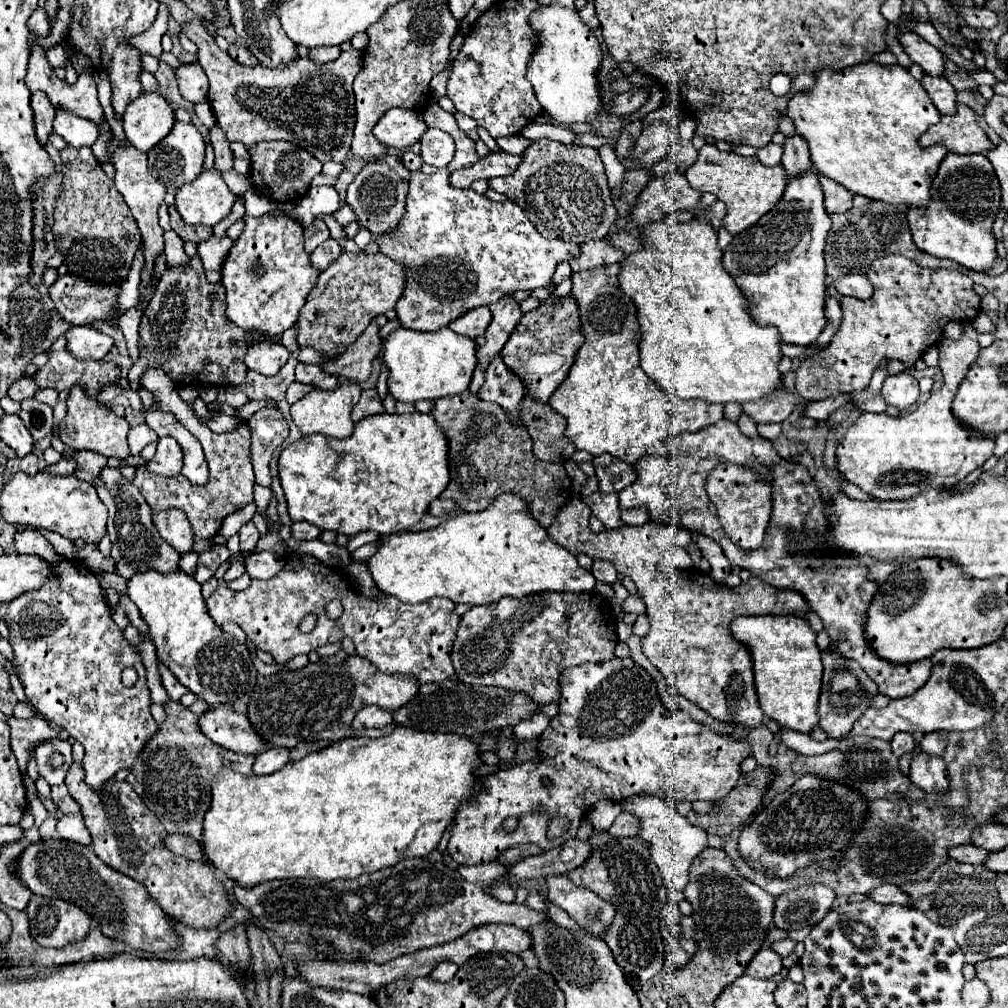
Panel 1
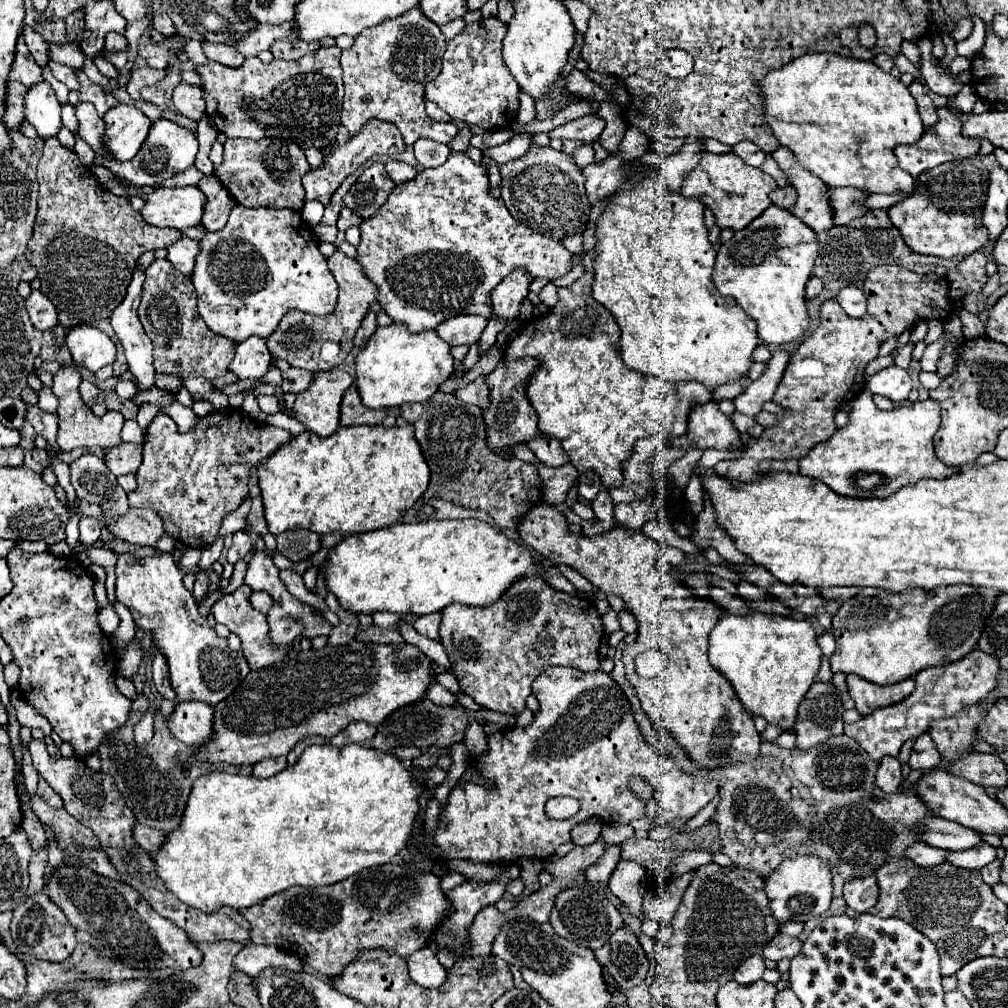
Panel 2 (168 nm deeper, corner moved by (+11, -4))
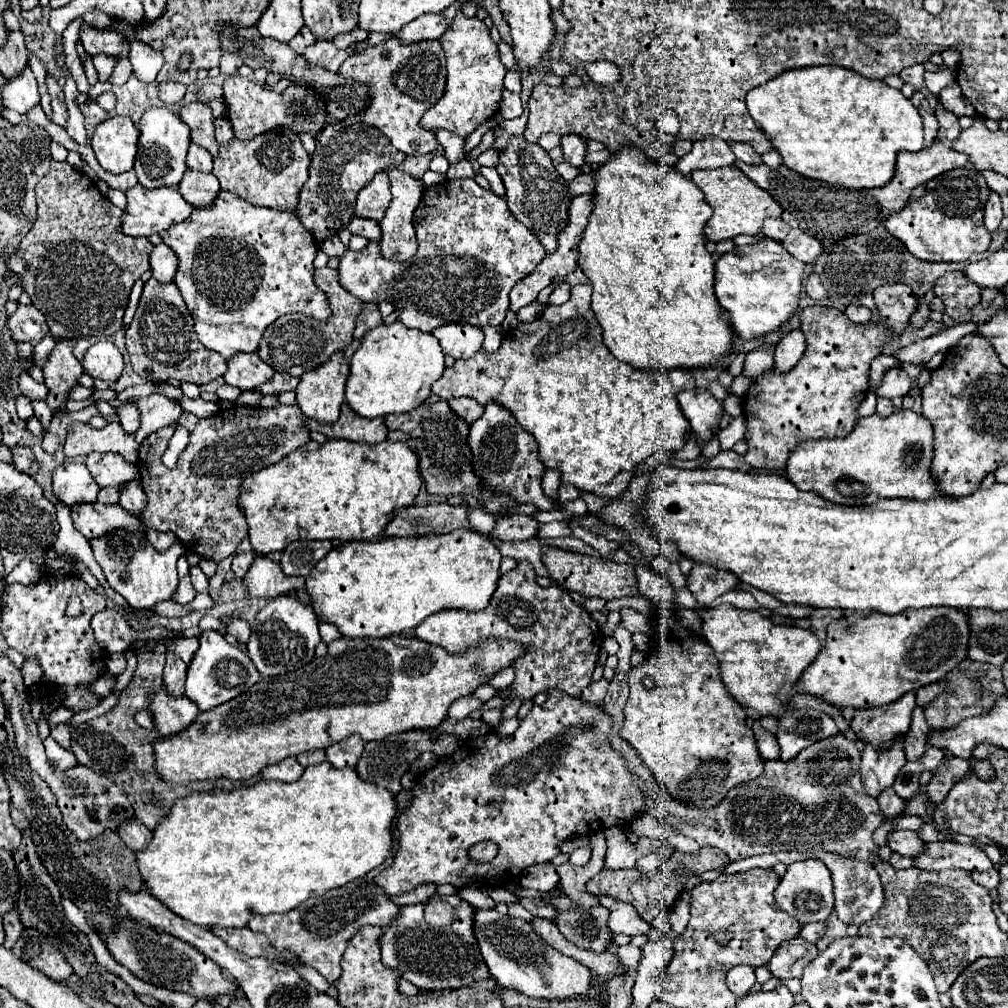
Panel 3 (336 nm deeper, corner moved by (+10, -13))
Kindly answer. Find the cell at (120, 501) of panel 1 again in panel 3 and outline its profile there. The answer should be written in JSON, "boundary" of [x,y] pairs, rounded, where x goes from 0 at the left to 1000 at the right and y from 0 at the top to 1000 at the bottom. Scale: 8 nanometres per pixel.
{"boundary":[[[67,458],[52,466],[52,486],[58,496],[71,502],[75,498],[93,498],[99,484],[83,460]]]}

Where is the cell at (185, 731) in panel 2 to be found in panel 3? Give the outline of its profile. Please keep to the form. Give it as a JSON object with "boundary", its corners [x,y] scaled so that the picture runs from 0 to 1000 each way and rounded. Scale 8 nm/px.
{"boundary":[[[157,681],[157,685],[147,688],[149,692],[149,706],[153,712],[153,720],[159,730],[171,730],[183,722],[187,722],[192,712],[196,710],[196,700],[187,694],[185,690],[169,690],[165,688],[163,681]]]}

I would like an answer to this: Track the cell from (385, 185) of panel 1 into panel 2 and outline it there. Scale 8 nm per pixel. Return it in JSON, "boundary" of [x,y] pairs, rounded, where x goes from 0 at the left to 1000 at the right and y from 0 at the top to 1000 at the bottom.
{"boundary":[[[368,162],[348,184],[344,193],[340,195],[340,201],[358,217],[366,217],[370,215],[370,211],[374,211],[374,207],[378,207],[390,186],[392,182],[384,174],[382,164]]]}

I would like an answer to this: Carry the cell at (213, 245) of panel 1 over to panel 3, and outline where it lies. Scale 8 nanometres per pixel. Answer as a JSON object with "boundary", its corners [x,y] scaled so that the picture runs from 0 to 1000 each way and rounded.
{"boundary":[[[163,242],[153,244],[153,248],[149,252],[151,276],[155,276],[157,280],[171,280],[175,266],[177,266],[177,258],[175,258],[173,250]]]}

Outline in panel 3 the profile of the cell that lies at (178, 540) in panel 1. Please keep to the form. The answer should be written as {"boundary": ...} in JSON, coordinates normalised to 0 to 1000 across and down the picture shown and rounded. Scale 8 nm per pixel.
{"boundary":[[[81,498],[77,502],[69,502],[69,512],[75,526],[87,536],[101,532],[107,526],[113,526],[119,522],[129,526],[139,526],[137,516],[131,510],[125,510],[125,506],[117,500]]]}

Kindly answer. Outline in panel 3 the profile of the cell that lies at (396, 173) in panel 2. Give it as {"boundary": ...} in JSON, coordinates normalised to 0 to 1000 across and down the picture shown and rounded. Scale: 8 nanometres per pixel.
{"boundary":[[[387,167],[385,169],[387,175],[387,188],[389,188],[389,200],[387,206],[383,210],[383,214],[379,216],[379,238],[377,238],[377,252],[383,258],[391,258],[391,260],[403,260],[409,256],[409,252],[413,250],[413,232],[409,226],[409,212],[415,206],[415,200],[419,196],[421,187],[415,183],[415,179],[403,171],[399,171],[397,167]]]}

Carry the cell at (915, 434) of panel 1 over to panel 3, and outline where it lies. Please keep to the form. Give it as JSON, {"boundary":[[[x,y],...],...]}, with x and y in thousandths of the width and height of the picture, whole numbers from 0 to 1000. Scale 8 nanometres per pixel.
{"boundary":[[[891,407],[883,413],[857,413],[845,431],[831,437],[796,438],[780,460],[780,474],[798,488],[810,488],[821,498],[847,502],[865,500],[875,494],[923,496],[933,482],[923,470],[925,421],[905,407]]]}

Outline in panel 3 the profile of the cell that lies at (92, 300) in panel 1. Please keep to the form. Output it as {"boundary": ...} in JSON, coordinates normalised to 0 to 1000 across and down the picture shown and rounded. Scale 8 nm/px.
{"boundary":[[[32,302],[30,304],[18,304],[18,308],[6,317],[6,321],[8,321],[14,337],[32,339],[32,341],[38,341],[48,329],[44,313]]]}

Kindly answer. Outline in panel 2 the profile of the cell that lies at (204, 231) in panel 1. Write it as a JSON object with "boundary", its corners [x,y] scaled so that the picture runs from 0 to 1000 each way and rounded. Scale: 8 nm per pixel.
{"boundary":[[[49,136],[49,138],[45,138],[45,148],[43,148],[43,156],[41,156],[41,160],[39,160],[39,164],[37,164],[37,178],[39,178],[39,209],[37,209],[37,217],[35,217],[35,227],[33,227],[33,235],[31,235],[31,239],[29,239],[29,259],[31,259],[31,263],[33,265],[37,265],[37,273],[39,273],[39,277],[41,277],[41,289],[57,303],[57,307],[59,307],[59,320],[61,322],[64,322],[66,326],[68,324],[74,324],[74,322],[80,322],[80,320],[84,320],[84,322],[90,322],[92,318],[98,318],[98,316],[106,316],[108,314],[108,311],[122,299],[122,295],[124,295],[124,289],[126,289],[126,283],[128,283],[128,279],[130,279],[130,273],[132,273],[132,265],[134,265],[134,259],[144,251],[144,249],[148,249],[148,247],[158,247],[158,245],[166,245],[166,243],[172,243],[172,239],[176,239],[176,235],[182,235],[182,231],[178,229],[178,227],[158,227],[158,225],[152,225],[152,223],[148,223],[138,209],[134,209],[132,205],[130,205],[130,201],[128,201],[128,195],[116,195],[116,193],[112,193],[108,188],[104,188],[94,176],[92,176],[92,172],[90,172],[90,168],[86,168],[80,160],[78,160],[78,156],[76,156],[76,152],[72,150],[72,148],[66,148],[66,146],[63,146],[59,140],[57,140],[57,136]]]}

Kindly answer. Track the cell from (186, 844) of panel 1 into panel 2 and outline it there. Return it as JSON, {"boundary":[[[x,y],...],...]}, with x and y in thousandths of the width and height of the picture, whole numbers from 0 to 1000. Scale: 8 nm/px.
{"boundary":[[[136,816],[134,818],[134,822],[132,822],[132,830],[134,830],[134,834],[146,844],[146,846],[156,846],[156,842],[160,842],[160,838],[162,838],[162,834],[164,834],[164,826],[160,826],[158,822],[148,822],[148,820],[144,820],[144,818],[140,818],[140,816]]]}

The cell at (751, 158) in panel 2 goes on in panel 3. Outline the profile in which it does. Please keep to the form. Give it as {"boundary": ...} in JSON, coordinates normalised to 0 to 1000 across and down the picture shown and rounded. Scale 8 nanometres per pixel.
{"boundary":[[[722,141],[724,149],[728,151],[728,155],[740,163],[756,163],[756,157],[752,151],[746,149],[744,143],[732,143],[732,141]]]}

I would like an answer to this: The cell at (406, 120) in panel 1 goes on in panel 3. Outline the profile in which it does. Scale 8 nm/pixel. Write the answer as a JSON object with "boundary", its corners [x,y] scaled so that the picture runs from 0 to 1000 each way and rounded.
{"boundary":[[[339,121],[323,123],[321,129],[313,133],[313,149],[310,153],[308,175],[296,192],[298,202],[292,208],[294,216],[312,234],[313,244],[319,244],[325,234],[333,232],[341,222],[347,220],[351,214],[353,192],[371,177],[371,173],[399,163],[401,157],[403,153],[387,145],[387,139],[373,125],[363,125],[361,121],[347,125]]]}

